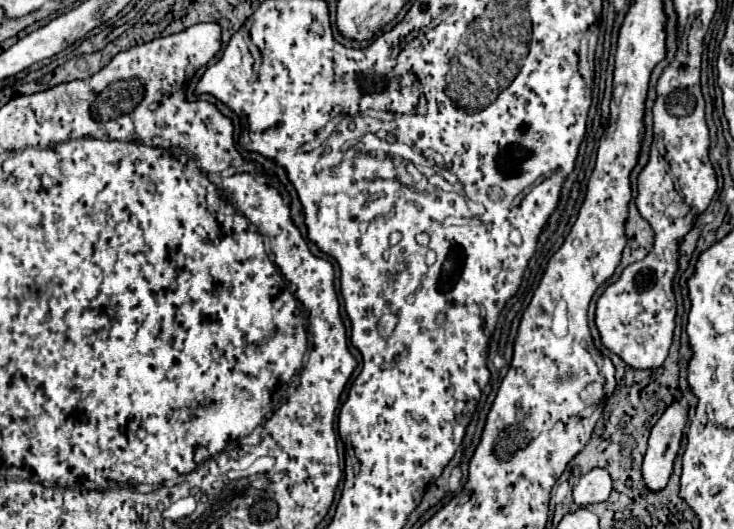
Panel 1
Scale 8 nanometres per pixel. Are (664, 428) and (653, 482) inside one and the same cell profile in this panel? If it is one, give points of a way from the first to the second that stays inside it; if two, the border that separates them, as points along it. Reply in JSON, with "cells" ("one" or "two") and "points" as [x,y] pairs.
{"cells":"one","points":[[657,455]]}

